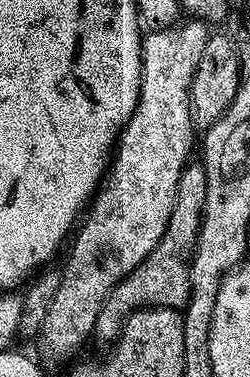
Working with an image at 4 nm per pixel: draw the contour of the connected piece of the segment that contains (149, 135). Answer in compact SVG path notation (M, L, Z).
M187 18L176 22L169 28L156 28L148 31L141 40L141 67L139 69L139 103L135 113L124 123L113 159L105 173L101 187L94 193L73 239L70 241L71 253L67 256L67 265L61 268L57 294L45 310L45 322L39 328L37 341L43 356L47 360L70 361L75 351L82 346L95 330L97 314L108 291L119 280L134 270L145 257L158 246L173 209L174 192L178 179L188 163L187 155L191 152L191 90L195 78L195 67L201 62L201 50L209 28L204 21Z

